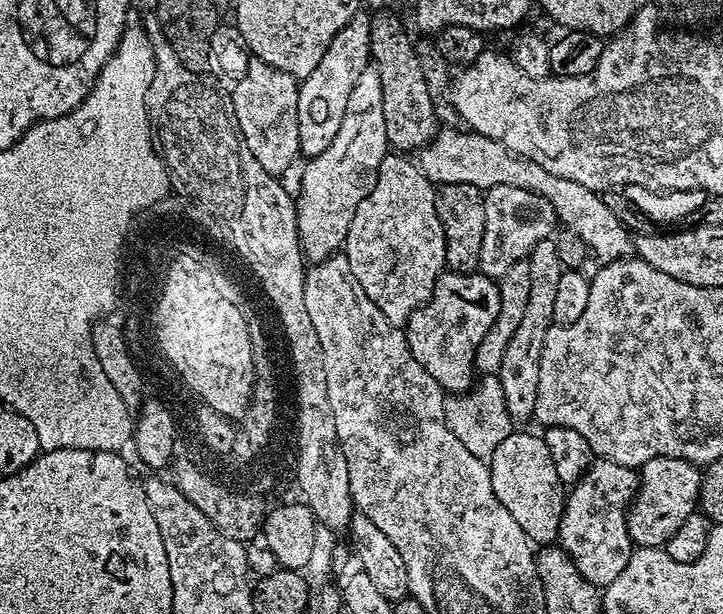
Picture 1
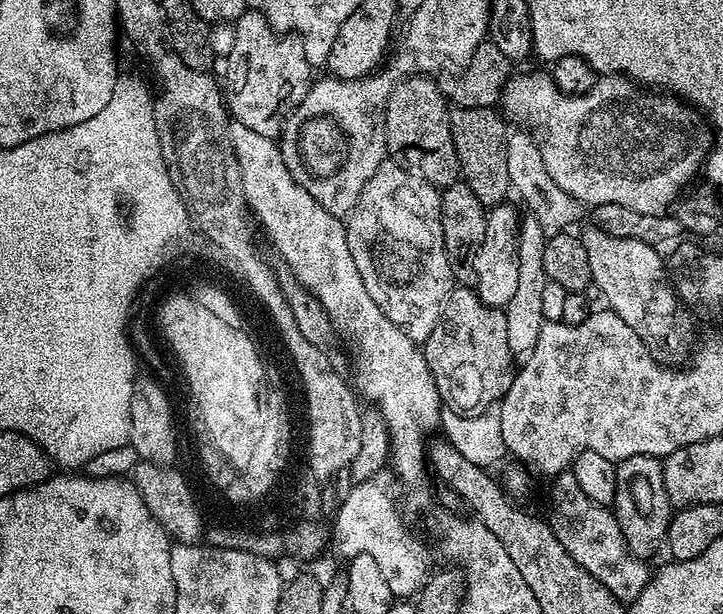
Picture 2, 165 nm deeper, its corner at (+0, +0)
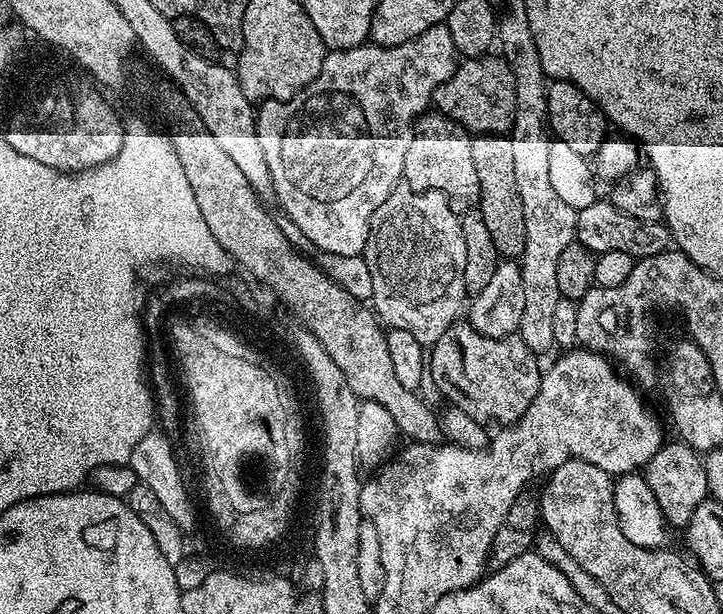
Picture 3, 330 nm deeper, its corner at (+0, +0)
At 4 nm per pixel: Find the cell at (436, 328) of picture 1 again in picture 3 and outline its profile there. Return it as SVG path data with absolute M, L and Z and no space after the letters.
M467 322L451 324L430 348L430 375L436 384L436 391L455 407L466 410L475 420L489 422L497 420L497 425L507 426L519 420L520 416L534 402L538 394L538 386L542 375L541 365L536 365L537 357L530 351L527 343L520 338L490 338L486 334L478 334Z

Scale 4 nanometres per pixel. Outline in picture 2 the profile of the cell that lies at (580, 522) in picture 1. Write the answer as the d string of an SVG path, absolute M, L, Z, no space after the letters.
M638 454L615 465L617 472L614 511L626 546L640 560L647 561L665 547L668 527L674 515L674 505L666 494L664 465L655 456Z

